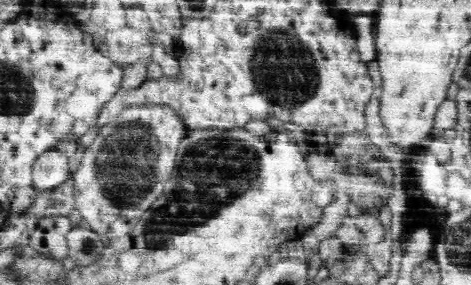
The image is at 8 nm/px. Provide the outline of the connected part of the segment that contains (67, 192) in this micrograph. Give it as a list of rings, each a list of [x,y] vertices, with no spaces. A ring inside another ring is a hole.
[[[73,173],[69,179],[51,192],[38,193],[21,215],[38,218],[51,216],[75,216]]]

